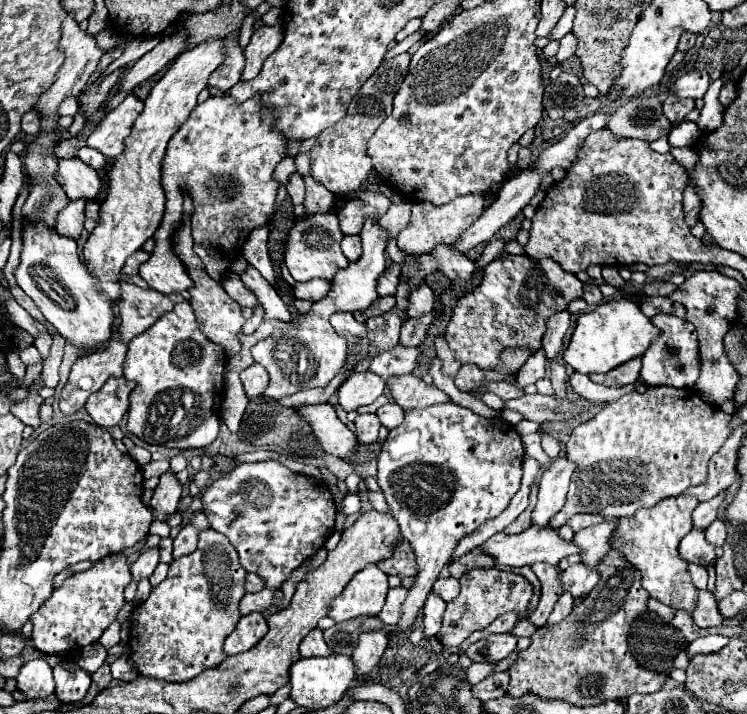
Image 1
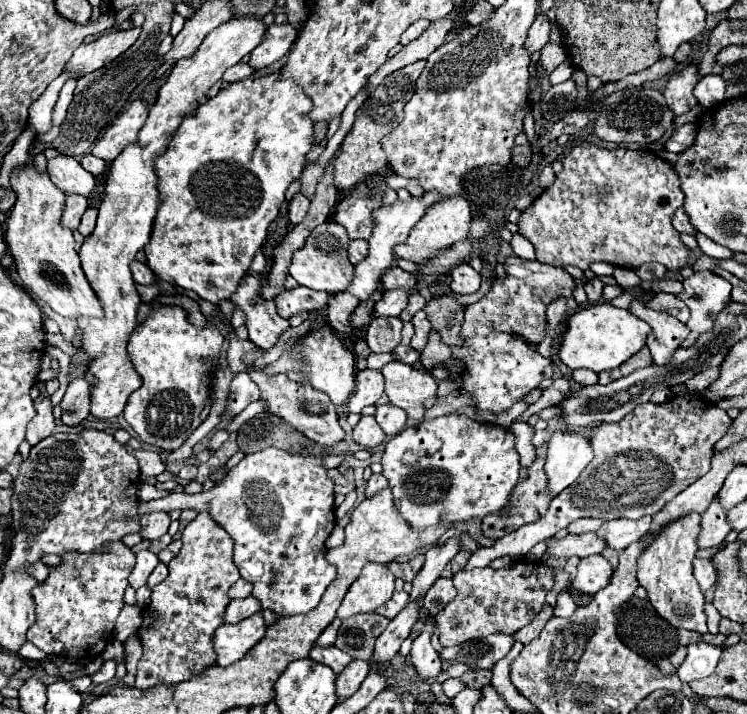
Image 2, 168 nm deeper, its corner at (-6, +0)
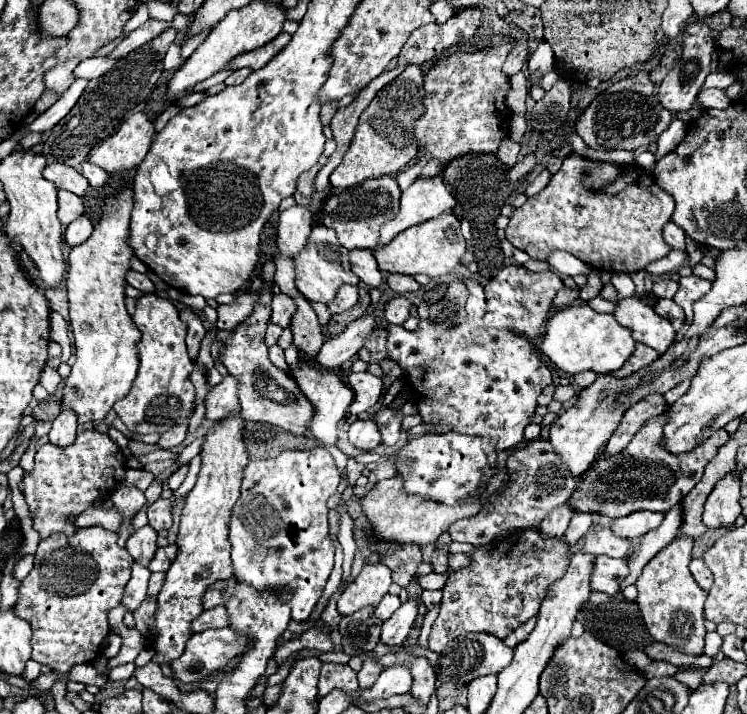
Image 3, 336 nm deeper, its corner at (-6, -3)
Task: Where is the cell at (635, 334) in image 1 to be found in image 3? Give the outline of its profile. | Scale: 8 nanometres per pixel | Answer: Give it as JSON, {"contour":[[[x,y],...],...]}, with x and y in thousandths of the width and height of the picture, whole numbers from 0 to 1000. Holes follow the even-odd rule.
{"contour":[[[763,427],[744,436],[734,452],[723,480],[723,494],[747,517],[771,525],[776,520],[819,522],[835,511],[849,492],[849,475],[841,461],[830,458],[822,441],[806,441],[787,427]]]}

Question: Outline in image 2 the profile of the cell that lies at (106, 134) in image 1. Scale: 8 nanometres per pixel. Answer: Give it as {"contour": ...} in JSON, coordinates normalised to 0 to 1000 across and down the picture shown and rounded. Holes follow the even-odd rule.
{"contour":[[[187,140],[174,143],[174,148],[153,168],[153,174],[139,182],[139,188],[120,213],[142,227],[150,227],[171,202],[182,199],[185,182],[190,179],[195,162],[198,154]]]}

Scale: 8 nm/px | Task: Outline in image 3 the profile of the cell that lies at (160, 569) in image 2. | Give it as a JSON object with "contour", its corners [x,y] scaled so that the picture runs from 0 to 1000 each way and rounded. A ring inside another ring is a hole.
{"contour":[[[203,803],[203,805],[201,805],[201,814],[198,814],[198,833],[201,833],[201,836],[209,836],[209,833],[212,833],[212,828],[217,825],[220,811],[222,811],[220,803]]]}

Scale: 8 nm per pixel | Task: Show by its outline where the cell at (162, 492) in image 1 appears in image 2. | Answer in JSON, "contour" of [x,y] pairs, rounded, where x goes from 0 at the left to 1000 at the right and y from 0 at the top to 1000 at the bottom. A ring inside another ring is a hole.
{"contour":[[[201,717],[187,725],[190,734],[190,754],[195,756],[209,756],[225,745],[228,737],[228,717]]]}

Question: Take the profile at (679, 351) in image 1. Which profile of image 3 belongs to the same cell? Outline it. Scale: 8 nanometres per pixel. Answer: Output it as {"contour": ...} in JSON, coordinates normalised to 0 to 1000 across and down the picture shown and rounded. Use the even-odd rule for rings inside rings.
{"contour":[[[851,416],[827,422],[822,444],[833,458],[843,461],[849,478],[870,483],[881,494],[889,494],[905,475],[905,464],[900,461],[900,455],[886,447],[870,427],[859,424]]]}

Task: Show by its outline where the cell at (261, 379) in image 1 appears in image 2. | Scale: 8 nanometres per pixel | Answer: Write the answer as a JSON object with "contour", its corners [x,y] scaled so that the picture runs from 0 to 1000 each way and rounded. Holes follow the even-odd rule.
{"contour":[[[329,521],[316,524],[311,532],[311,541],[308,541],[308,563],[305,563],[305,577],[300,580],[300,588],[313,585],[340,560],[348,560],[348,549],[345,549],[345,541],[340,538],[340,532],[335,532],[335,527]]]}

